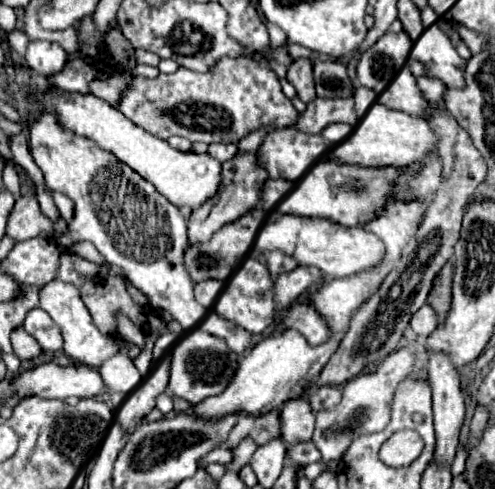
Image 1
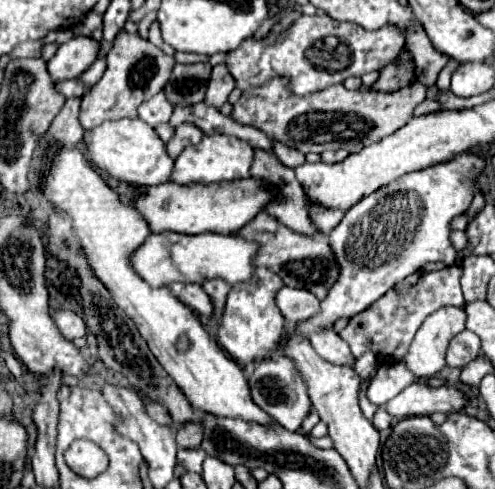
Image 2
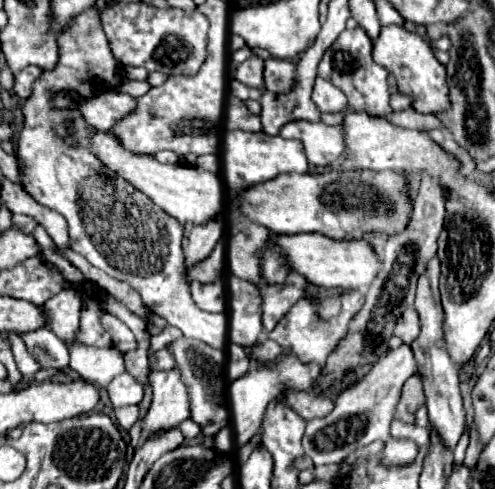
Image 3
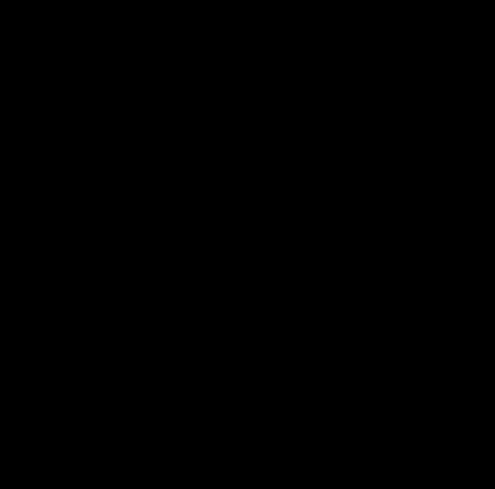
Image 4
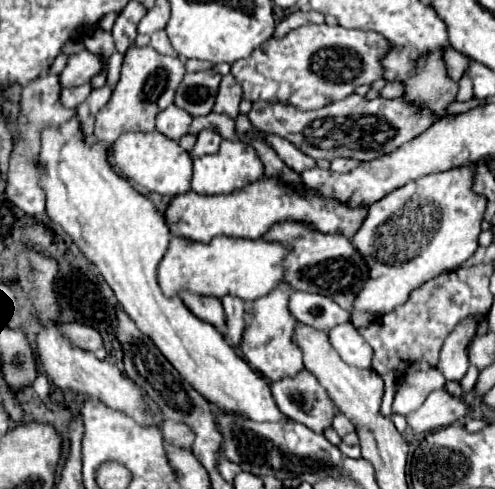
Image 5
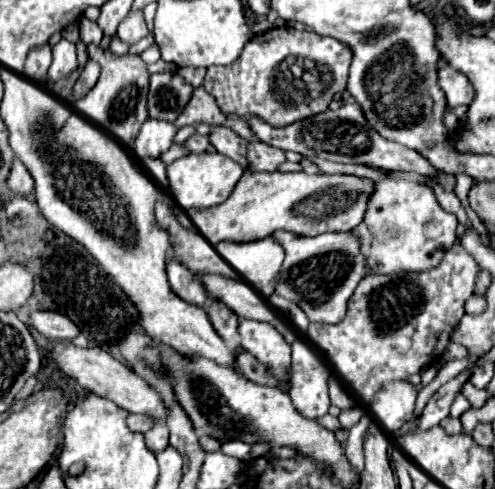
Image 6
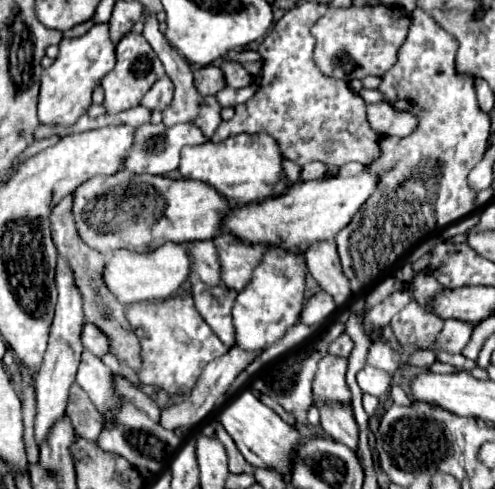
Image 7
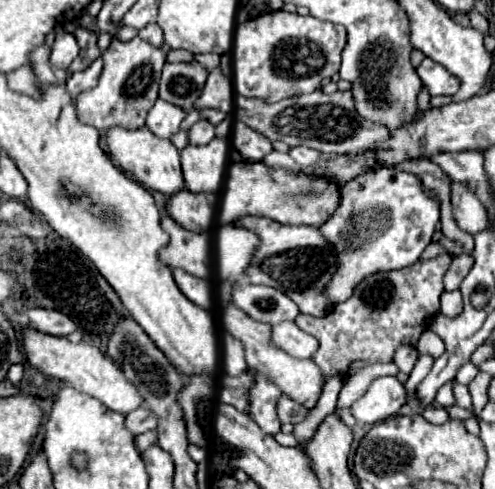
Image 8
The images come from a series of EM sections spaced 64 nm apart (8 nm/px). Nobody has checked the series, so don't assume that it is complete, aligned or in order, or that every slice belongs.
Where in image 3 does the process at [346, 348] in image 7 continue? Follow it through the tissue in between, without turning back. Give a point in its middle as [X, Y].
[162, 360]

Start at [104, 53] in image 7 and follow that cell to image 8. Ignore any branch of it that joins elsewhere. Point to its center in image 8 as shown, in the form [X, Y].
[65, 50]

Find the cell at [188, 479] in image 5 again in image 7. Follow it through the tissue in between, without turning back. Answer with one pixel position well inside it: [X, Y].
[127, 432]

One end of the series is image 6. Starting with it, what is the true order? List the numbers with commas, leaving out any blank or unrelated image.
6, 8, 5, 2, 1, 3, 7

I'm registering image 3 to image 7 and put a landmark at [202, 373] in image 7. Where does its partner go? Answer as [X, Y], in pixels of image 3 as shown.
[291, 359]

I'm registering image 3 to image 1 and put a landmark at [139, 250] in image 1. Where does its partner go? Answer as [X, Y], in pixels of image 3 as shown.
[135, 262]

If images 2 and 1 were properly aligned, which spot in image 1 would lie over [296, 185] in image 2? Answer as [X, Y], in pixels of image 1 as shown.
[220, 176]

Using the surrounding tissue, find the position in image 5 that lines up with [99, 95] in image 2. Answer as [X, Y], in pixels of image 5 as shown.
[114, 105]

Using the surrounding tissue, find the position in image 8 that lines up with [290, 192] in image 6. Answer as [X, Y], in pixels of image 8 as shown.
[271, 180]

